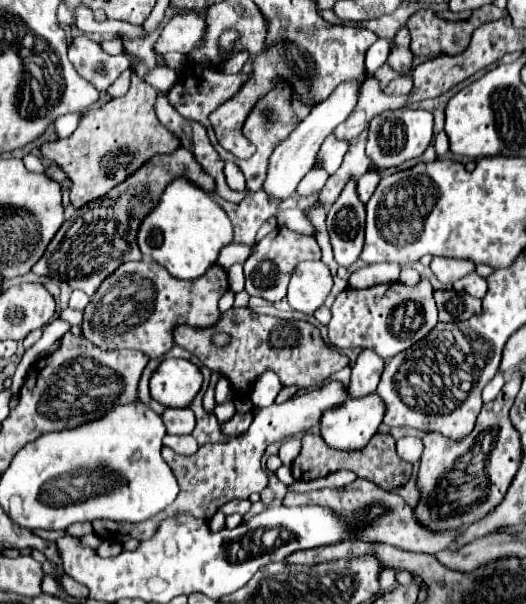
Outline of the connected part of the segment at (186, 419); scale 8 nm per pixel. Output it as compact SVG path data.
M166 408L162 420L168 434L192 434L196 426L196 416L190 408Z

